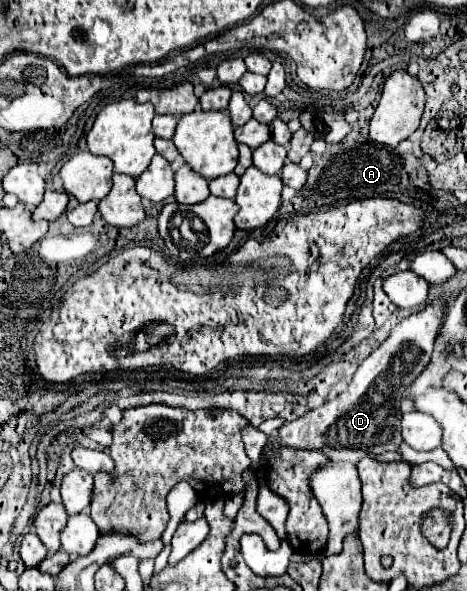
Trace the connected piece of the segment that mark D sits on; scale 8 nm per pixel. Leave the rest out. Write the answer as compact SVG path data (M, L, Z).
M435 299L419 313L395 325L389 337L359 365L347 391L323 403L321 407L305 413L303 417L291 421L289 425L281 427L279 441L295 449L335 447L335 449L361 449L375 455L385 451L397 451L397 445L403 439L399 433L401 397L407 395L409 385L429 365L435 339L445 319L445 309L447 303Z

